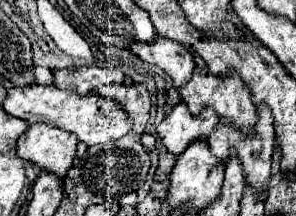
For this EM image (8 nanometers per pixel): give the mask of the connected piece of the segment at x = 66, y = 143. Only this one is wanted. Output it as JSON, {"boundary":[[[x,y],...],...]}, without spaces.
{"boundary":[[[37,122],[31,124],[29,130],[19,138],[17,152],[21,158],[37,164],[41,170],[55,172],[63,178],[73,166],[77,142],[79,140],[75,134]]]}

